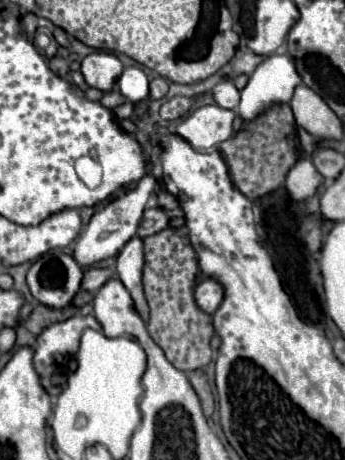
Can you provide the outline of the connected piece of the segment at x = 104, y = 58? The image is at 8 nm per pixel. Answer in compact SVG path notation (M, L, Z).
M95 52L81 62L81 72L91 88L111 92L123 72L123 64L109 52Z

